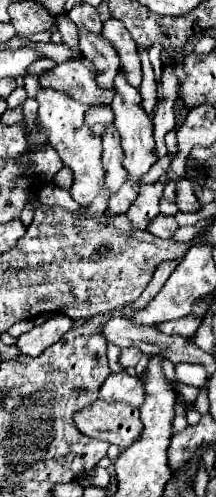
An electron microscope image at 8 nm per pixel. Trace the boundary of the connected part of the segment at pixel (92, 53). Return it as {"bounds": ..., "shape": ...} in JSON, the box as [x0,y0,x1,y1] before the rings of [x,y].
{"bounds":[80,31,120,89],"shape":[[[80,31],[80,49],[82,49],[82,55],[92,61],[94,69],[98,69],[98,73],[96,73],[96,83],[98,83],[102,89],[112,89],[112,87],[114,87],[114,77],[116,77],[118,67],[120,67],[120,59],[118,59],[118,55],[116,55],[116,49],[114,49],[104,37],[96,39],[96,35],[92,35],[92,33],[88,33],[88,31]]]}

